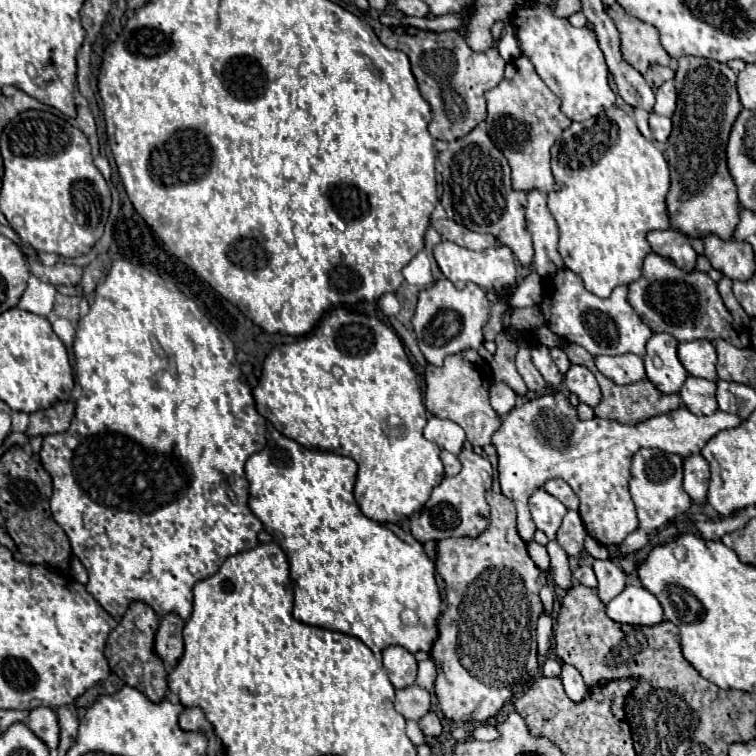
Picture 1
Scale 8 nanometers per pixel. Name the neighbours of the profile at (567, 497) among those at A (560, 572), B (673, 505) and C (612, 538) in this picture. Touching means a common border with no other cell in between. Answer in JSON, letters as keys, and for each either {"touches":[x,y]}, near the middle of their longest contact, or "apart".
{"A":"apart","B":"apart","C":{"touches":[569,486]}}

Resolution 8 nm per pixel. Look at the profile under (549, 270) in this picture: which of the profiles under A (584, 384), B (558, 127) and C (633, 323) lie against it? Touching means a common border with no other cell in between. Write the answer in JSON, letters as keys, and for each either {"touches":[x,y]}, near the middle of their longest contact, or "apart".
{"A":"apart","B":{"touches":[537,189]},"C":{"touches":[555,275]}}

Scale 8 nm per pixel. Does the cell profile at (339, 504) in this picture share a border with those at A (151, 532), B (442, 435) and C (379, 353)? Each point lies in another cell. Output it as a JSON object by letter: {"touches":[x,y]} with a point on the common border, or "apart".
{"A":{"touches":[248,484]},"B":"apart","C":{"touches":[355,479]}}

